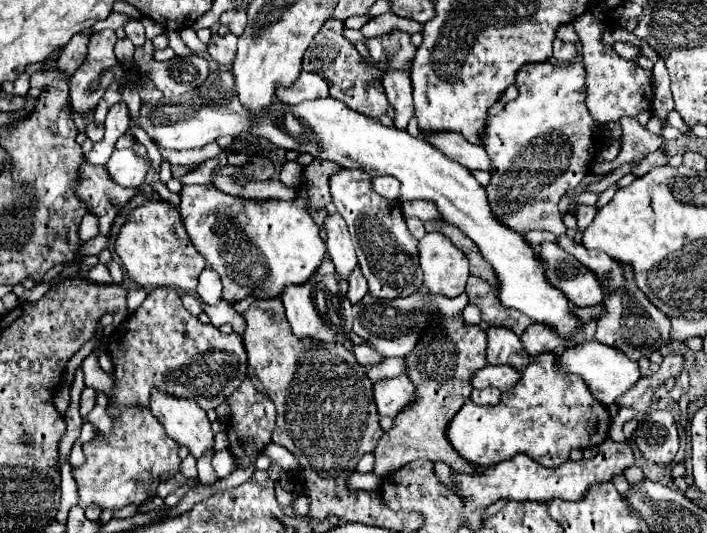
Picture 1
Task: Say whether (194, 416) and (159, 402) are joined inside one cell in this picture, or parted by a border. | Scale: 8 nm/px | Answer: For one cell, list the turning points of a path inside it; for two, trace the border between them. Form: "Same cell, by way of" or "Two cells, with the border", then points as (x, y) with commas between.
Same cell, by way of (177, 408)

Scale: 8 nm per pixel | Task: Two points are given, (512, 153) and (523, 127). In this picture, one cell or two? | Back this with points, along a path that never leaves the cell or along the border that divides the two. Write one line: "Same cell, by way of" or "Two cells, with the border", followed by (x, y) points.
Same cell, by way of (514, 138)

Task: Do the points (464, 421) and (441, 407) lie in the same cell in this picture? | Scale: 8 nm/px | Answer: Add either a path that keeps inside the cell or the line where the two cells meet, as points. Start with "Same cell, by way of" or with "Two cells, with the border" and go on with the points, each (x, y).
Two cells, with the border (471, 400), (464, 403), (464, 406), (456, 413), (456, 416), (448, 423), (447, 438), (452, 446)

